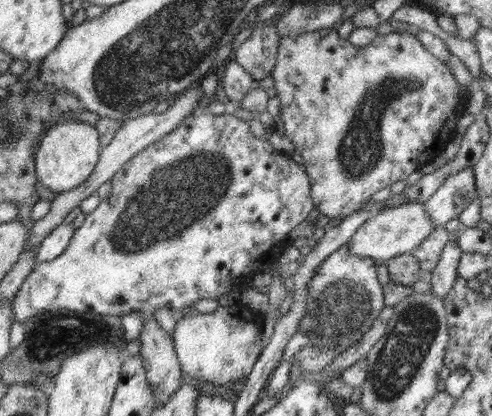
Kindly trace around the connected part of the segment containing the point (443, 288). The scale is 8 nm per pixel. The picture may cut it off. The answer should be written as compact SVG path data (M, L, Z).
M455 232L449 236L449 241L445 244L441 257L437 265L431 271L431 295L435 299L445 299L445 295L449 293L454 286L455 280L458 278L457 268L462 256L461 248L458 246Z

